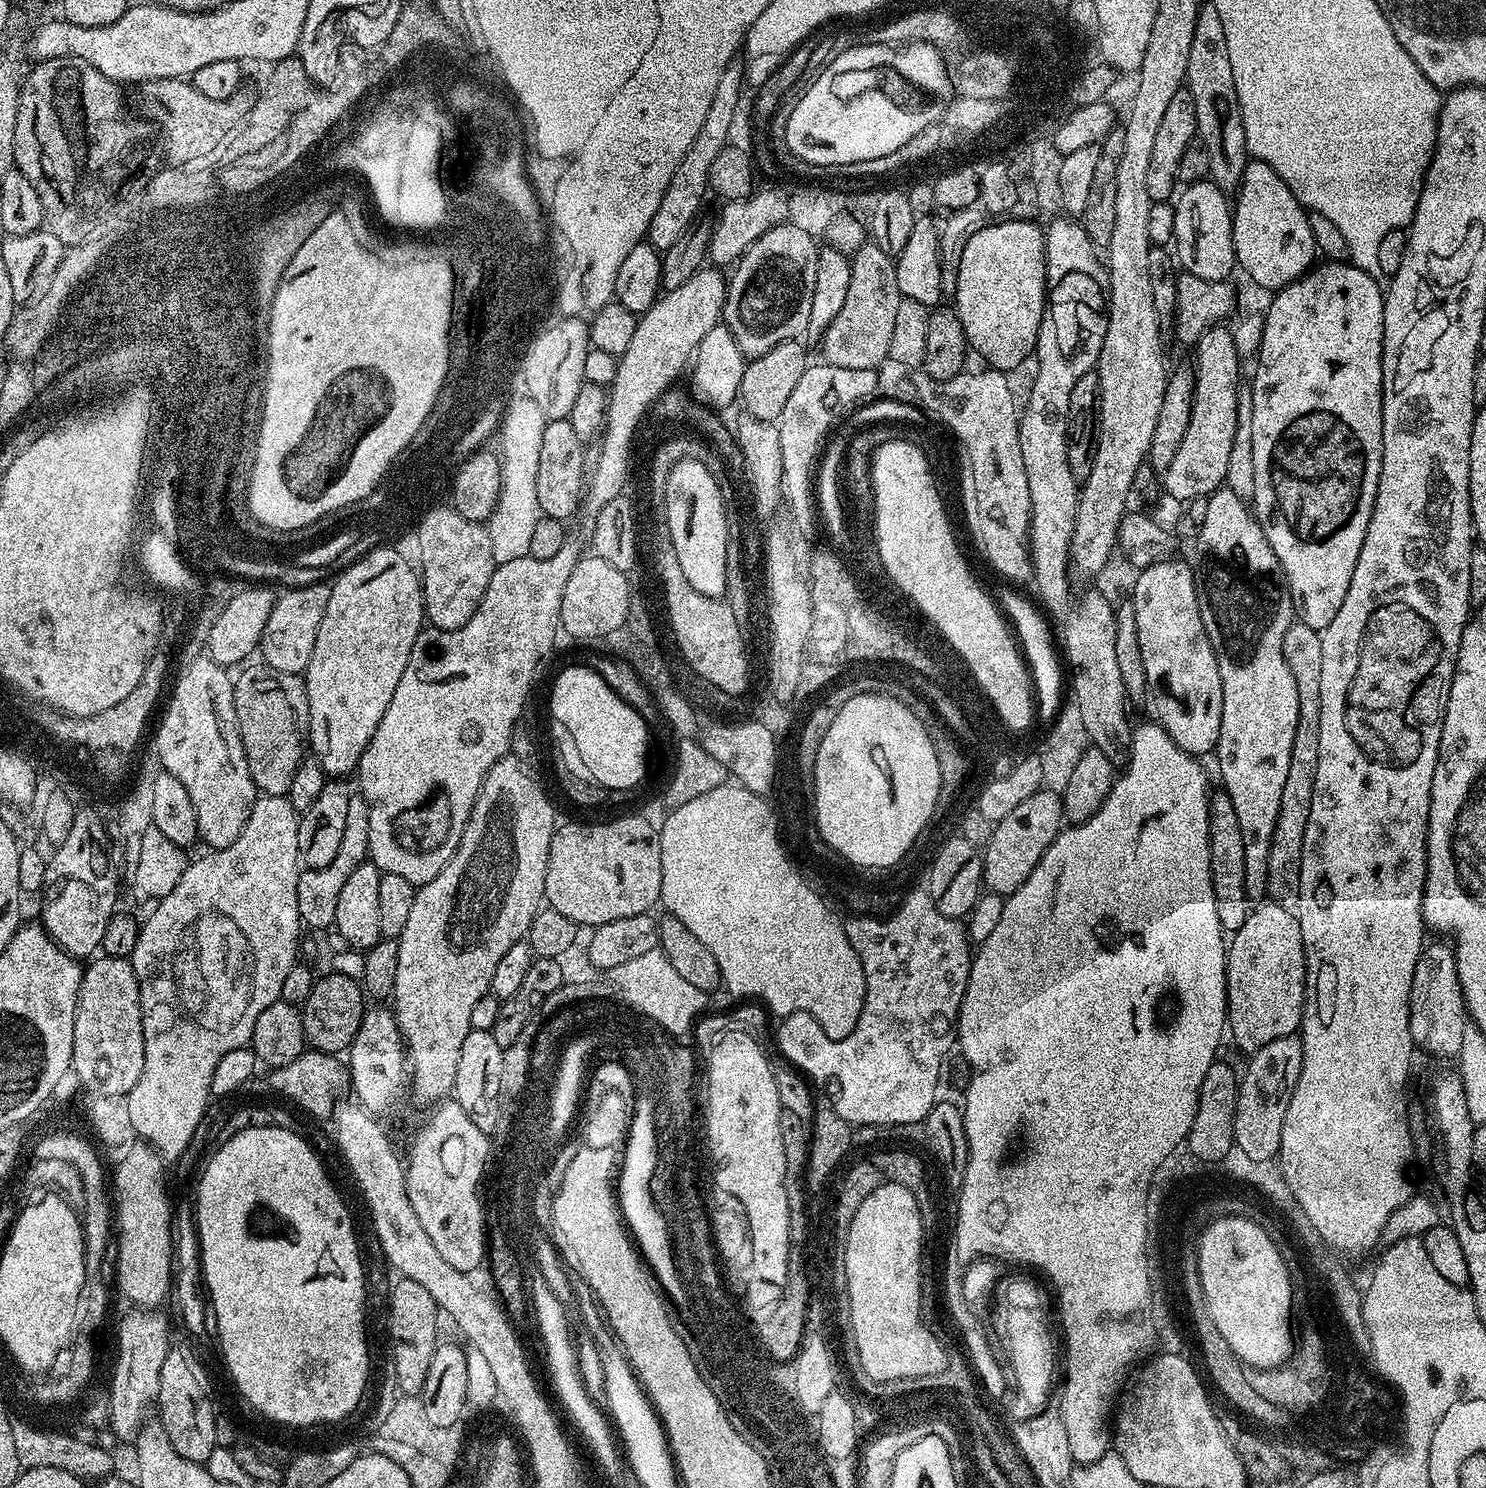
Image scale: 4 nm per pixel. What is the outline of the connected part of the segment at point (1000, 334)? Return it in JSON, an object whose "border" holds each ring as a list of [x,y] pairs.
{"border":[[[997,219],[995,222],[989,222],[983,228],[973,234],[966,242],[965,249],[962,252],[960,265],[957,270],[957,286],[954,295],[954,307],[958,318],[962,322],[962,330],[968,339],[968,346],[978,350],[985,358],[985,362],[989,369],[1005,374],[1011,373],[1013,370],[1021,367],[1025,363],[1024,360],[1033,355],[1036,351],[1036,339],[1038,338],[1038,330],[1042,326],[1042,318],[1044,317],[1044,305],[1048,299],[1048,259],[1044,256],[1044,237],[1045,233],[1038,225],[1032,224],[1031,219]]]}

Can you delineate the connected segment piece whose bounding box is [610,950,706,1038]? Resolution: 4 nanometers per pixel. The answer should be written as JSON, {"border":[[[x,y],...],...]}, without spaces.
{"border":[[[659,950],[642,954],[642,958],[634,958],[630,962],[622,962],[622,966],[611,969],[610,980],[621,1001],[632,1000],[633,1004],[639,1004],[644,1011],[655,1013],[657,1020],[663,1020],[668,1027],[673,1027],[681,1038],[693,1031],[698,1017],[705,1011],[706,993],[690,986],[686,978],[681,978],[678,970],[670,966],[664,953]]]}

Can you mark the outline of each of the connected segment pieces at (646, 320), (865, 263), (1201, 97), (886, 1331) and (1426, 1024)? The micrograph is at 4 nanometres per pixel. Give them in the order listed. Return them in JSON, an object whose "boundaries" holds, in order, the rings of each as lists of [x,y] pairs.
{"boundaries":[[[[705,266],[690,278],[678,290],[664,292],[648,309],[637,319],[634,338],[630,338],[630,346],[618,357],[614,382],[610,385],[608,397],[608,413],[604,419],[604,429],[599,437],[600,453],[596,456],[596,465],[591,465],[590,475],[586,480],[586,491],[582,497],[582,516],[588,522],[595,522],[598,514],[606,506],[606,502],[614,502],[614,498],[625,495],[624,487],[628,484],[628,463],[634,460],[634,441],[641,431],[641,424],[649,415],[650,409],[656,403],[656,399],[677,383],[680,371],[689,367],[690,361],[696,355],[696,347],[714,330],[714,326],[721,323],[724,315],[724,299],[728,293],[726,276],[716,266]]],[[[865,242],[851,257],[851,262],[850,287],[846,293],[846,303],[843,304],[842,311],[838,313],[838,318],[834,318],[834,322],[830,322],[830,326],[824,332],[822,360],[825,364],[843,366],[845,370],[879,369],[880,363],[889,359],[890,338],[894,334],[894,317],[898,310],[898,302],[902,298],[898,290],[896,262],[874,242]]],[[[1211,2],[1201,3],[1198,22],[1194,26],[1194,39],[1190,41],[1190,59],[1186,61],[1186,91],[1192,95],[1196,115],[1196,134],[1199,143],[1210,158],[1208,176],[1212,183],[1226,194],[1237,191],[1242,174],[1249,162],[1246,130],[1238,106],[1234,86],[1234,70],[1230,70],[1230,50],[1226,50],[1226,34],[1222,30],[1222,17]]],[[[881,1182],[874,1194],[866,1197],[866,1202],[858,1206],[858,1214],[847,1221],[849,1237],[846,1238],[846,1282],[849,1290],[851,1343],[858,1346],[858,1354],[863,1357],[865,1369],[882,1376],[904,1374],[926,1376],[939,1372],[939,1367],[948,1362],[949,1355],[944,1350],[941,1337],[928,1329],[920,1308],[920,1259],[924,1256],[922,1218],[919,1216],[918,1202],[914,1194],[904,1186]]],[[[1444,940],[1425,945],[1414,970],[1410,992],[1410,1034],[1413,1045],[1444,1058],[1457,1057],[1463,1043],[1464,1026],[1468,1023],[1467,1008],[1457,972],[1455,948]]]]}

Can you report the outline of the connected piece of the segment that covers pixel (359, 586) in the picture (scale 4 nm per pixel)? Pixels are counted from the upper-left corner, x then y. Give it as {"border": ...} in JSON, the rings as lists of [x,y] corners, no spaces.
{"border":[[[376,546],[371,551],[364,553],[360,559],[353,561],[346,568],[343,569],[335,578],[336,581],[331,581],[330,584],[330,602],[326,602],[326,614],[322,614],[322,626],[318,626],[318,639],[314,642],[314,654],[310,654],[310,662],[308,669],[303,672],[304,685],[306,686],[306,698],[308,699],[308,738],[307,743],[310,745],[310,752],[314,759],[320,763],[320,769],[324,771],[325,777],[328,778],[344,778],[349,774],[347,772],[355,773],[360,767],[360,759],[366,750],[366,746],[370,746],[370,738],[374,738],[374,730],[378,730],[378,722],[382,722],[382,714],[386,714],[386,710],[390,706],[390,698],[394,698],[394,690],[398,690],[398,678],[402,678],[402,670],[406,670],[406,662],[410,662],[410,650],[414,650],[414,642],[418,638],[418,634],[422,631],[426,624],[425,604],[424,604],[424,590],[421,587],[421,577],[418,575],[417,569],[411,568],[408,565],[408,560],[396,548],[382,548],[383,546]]]}

